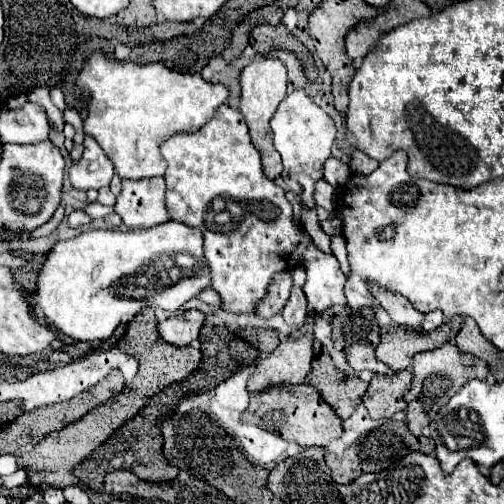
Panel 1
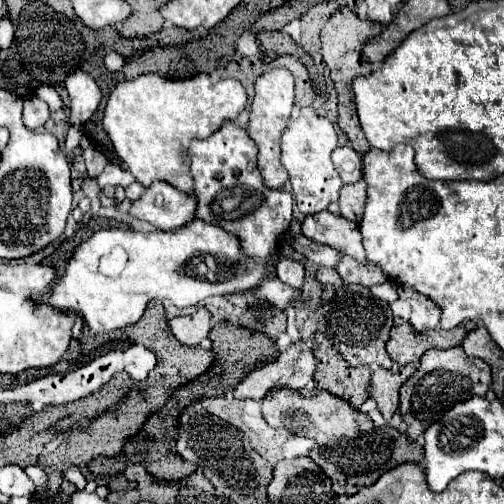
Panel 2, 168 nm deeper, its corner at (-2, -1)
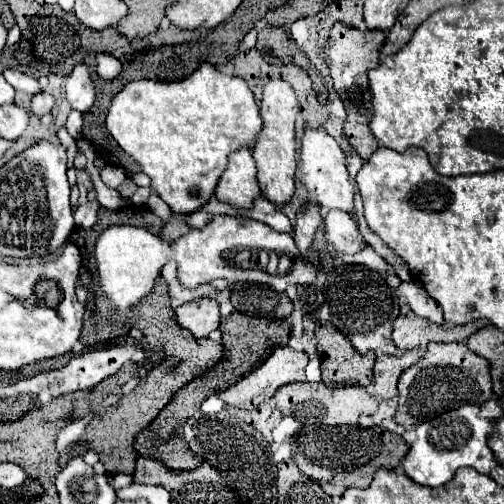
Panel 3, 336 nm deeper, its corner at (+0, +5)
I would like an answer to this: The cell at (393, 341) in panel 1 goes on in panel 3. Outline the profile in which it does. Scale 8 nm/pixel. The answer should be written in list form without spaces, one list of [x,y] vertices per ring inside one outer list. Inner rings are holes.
[[[402,306],[400,316],[394,322],[392,338],[400,350],[412,350],[412,348],[426,348],[430,342],[462,342],[470,334],[484,328],[484,320],[476,320],[470,324],[460,324],[454,328],[444,328],[432,324],[426,318],[416,316],[408,306]]]

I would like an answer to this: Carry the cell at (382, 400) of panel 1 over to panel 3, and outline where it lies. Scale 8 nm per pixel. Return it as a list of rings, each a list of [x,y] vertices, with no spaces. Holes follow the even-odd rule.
[[[408,350],[402,356],[380,354],[376,358],[376,366],[374,366],[374,392],[376,392],[376,396],[394,398],[398,394],[398,390],[396,390],[398,376],[406,368],[416,364],[418,360],[420,360],[418,350]]]

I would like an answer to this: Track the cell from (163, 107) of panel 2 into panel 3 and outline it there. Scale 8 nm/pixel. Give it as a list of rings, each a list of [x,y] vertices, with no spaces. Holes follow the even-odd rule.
[[[204,62],[180,82],[128,82],[110,104],[106,128],[150,176],[160,198],[176,214],[192,214],[214,196],[228,156],[242,146],[254,146],[262,118],[254,94],[242,78],[222,74]]]

